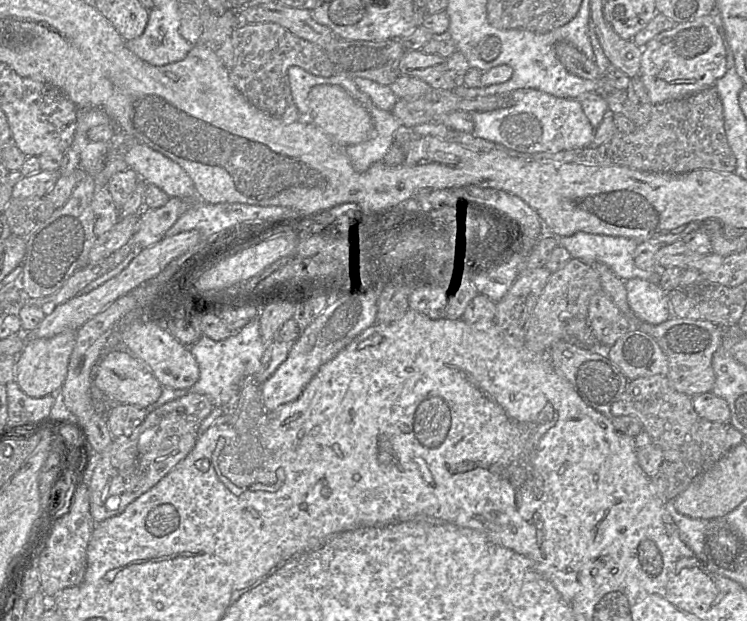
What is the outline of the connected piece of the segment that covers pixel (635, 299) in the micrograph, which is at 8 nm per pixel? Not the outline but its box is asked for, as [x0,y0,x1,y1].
[625,278,672,325]

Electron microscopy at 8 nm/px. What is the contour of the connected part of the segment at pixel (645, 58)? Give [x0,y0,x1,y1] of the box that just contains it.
[637,15,726,105]

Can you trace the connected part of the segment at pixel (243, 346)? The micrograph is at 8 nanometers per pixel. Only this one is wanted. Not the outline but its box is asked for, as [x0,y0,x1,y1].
[146,311,266,411]

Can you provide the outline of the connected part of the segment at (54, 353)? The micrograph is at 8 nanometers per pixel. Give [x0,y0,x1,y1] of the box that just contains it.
[15,331,77,398]

